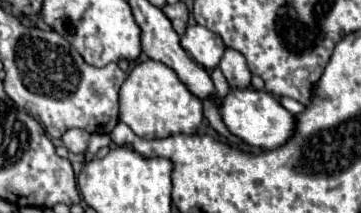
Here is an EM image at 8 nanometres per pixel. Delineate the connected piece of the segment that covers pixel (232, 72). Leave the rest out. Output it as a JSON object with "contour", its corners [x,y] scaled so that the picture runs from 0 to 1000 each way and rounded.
{"contour":[[[629,230],[607,315],[640,418],[684,418],[695,399],[695,333],[662,239]]]}

